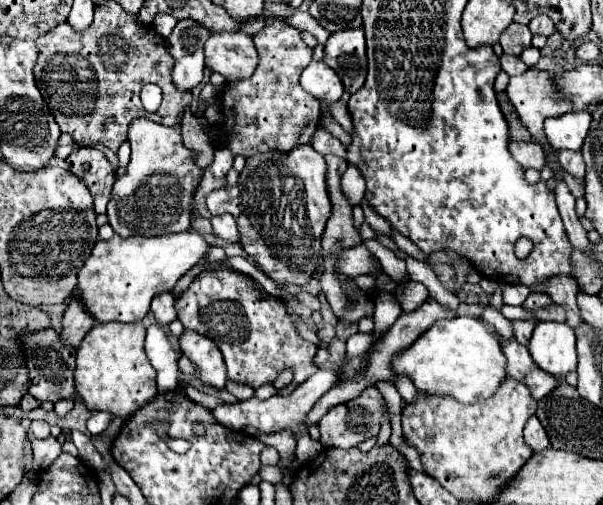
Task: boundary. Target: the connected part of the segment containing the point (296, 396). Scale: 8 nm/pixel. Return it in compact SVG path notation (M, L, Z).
M319 369L315 375L311 375L311 379L307 379L303 385L299 385L291 395L281 397L281 395L273 395L269 399L259 399L259 397L251 397L247 401L235 403L235 405L221 405L217 409L213 409L213 415L219 423L223 423L225 427L231 429L243 429L245 425L253 427L257 433L279 433L279 431L291 431L297 439L297 449L295 455L301 463L311 461L315 455L319 455L323 451L323 445L319 441L313 441L309 437L309 427L307 427L307 413L311 411L311 407L319 401L321 395L325 395L333 385L337 383L337 371L327 371L327 369Z

